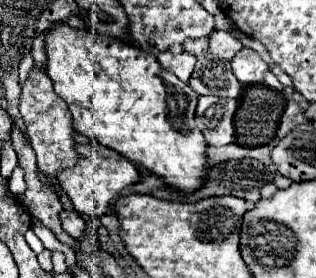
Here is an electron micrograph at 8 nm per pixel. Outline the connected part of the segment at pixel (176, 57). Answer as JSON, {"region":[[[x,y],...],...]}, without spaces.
{"region":[[[162,52],[156,56],[158,64],[162,64],[164,70],[170,70],[174,72],[182,82],[188,82],[190,80],[190,74],[194,70],[194,56],[190,56],[188,52],[182,52],[182,54],[172,54],[172,52]]]}

